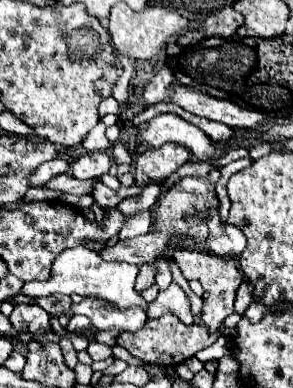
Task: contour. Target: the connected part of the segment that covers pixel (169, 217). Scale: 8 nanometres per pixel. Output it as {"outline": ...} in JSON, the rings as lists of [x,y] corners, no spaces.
{"outline":[[[183,177],[177,183],[173,183],[173,187],[161,195],[157,199],[157,217],[151,223],[149,233],[133,237],[133,239],[125,239],[119,241],[113,247],[105,247],[101,251],[101,257],[105,261],[125,261],[131,265],[139,265],[139,263],[151,263],[155,261],[157,253],[167,255],[169,253],[169,239],[171,237],[189,237],[195,243],[203,243],[207,237],[207,209],[209,207],[217,207],[219,199],[215,197],[215,185],[207,179],[207,177]]]}

